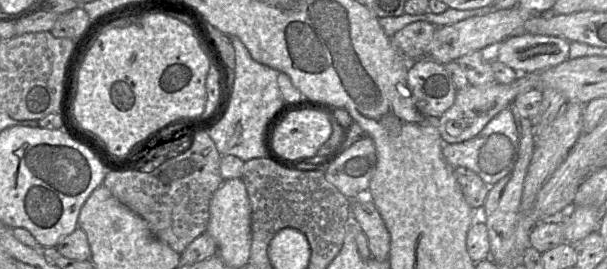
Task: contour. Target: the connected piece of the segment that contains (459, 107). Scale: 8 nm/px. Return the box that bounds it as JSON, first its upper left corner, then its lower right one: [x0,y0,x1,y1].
[439,72,542,143]

